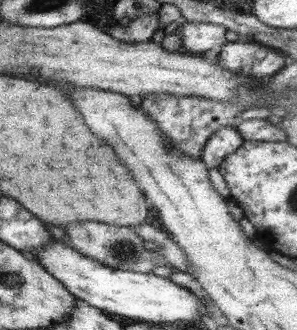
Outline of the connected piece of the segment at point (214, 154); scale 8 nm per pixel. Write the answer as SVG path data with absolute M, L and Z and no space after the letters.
M235 126L220 128L204 145L201 159L209 169L217 167L244 142Z

